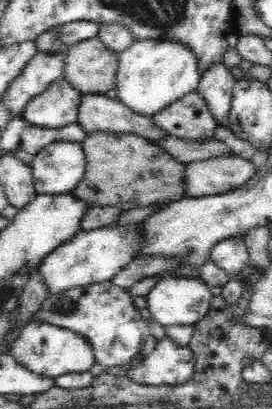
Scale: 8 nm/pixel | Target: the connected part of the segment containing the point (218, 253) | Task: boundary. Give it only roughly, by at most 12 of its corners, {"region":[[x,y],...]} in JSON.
{"region":[[245,238],[218,241],[209,259],[236,276],[249,264]]}

